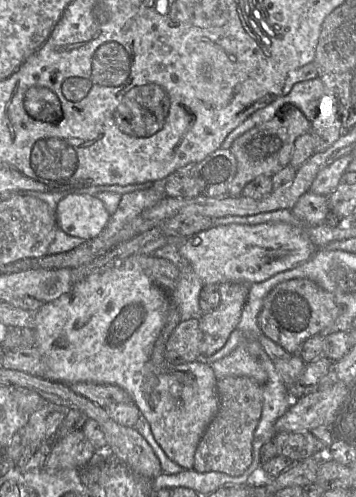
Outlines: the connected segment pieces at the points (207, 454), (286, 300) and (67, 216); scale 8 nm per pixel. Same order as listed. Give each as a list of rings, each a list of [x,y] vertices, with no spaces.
[[[229,376],[217,380],[219,409],[203,434],[194,456],[193,470],[240,476],[252,462],[254,432],[261,418],[263,386],[251,378]]]
[[[291,279],[276,285],[265,297],[258,316],[264,336],[289,354],[297,354],[301,344],[332,325],[340,314],[334,296],[309,279]]]
[[[70,193],[59,201],[55,217],[58,227],[66,234],[91,240],[106,227],[110,214],[97,197]]]

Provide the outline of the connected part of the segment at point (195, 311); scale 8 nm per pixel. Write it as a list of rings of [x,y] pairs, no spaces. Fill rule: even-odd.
[[[167,242],[153,255],[170,261],[179,269],[174,301],[179,309],[181,321],[200,319],[203,314],[199,306],[199,294],[203,283],[191,264],[180,254],[179,247]]]

